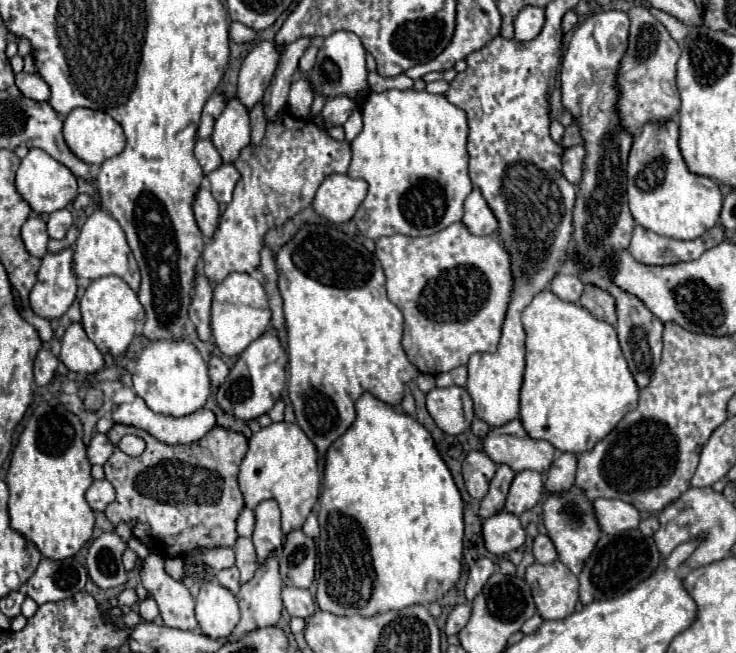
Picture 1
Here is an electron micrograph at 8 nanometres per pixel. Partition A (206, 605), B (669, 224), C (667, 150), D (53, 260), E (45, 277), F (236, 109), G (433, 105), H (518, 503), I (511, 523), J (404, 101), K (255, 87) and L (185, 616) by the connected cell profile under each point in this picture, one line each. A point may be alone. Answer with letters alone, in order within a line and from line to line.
A
B C
D E
F
G J
H
I
K
L

